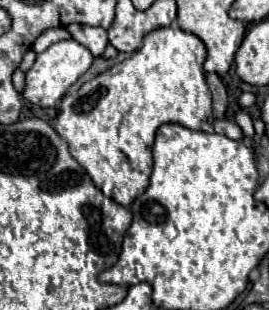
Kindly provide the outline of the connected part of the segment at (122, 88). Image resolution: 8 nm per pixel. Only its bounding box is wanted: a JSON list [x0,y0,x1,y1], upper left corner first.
[55,26,211,206]

